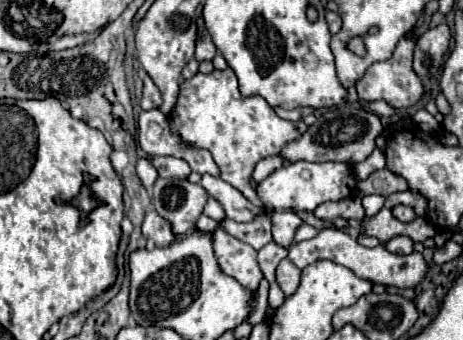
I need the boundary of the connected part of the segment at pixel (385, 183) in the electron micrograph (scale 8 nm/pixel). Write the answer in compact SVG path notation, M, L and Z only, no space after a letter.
M376 170L372 172L366 180L358 182L358 194L368 196L368 194L380 194L380 196L390 196L394 192L406 190L408 184L404 178L390 170Z

